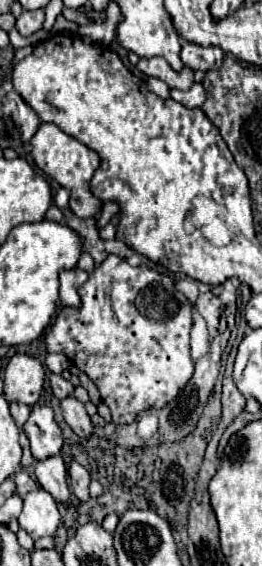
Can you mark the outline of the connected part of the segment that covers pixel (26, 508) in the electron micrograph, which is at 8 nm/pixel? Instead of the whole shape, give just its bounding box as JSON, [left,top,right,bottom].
[19,487,61,541]

